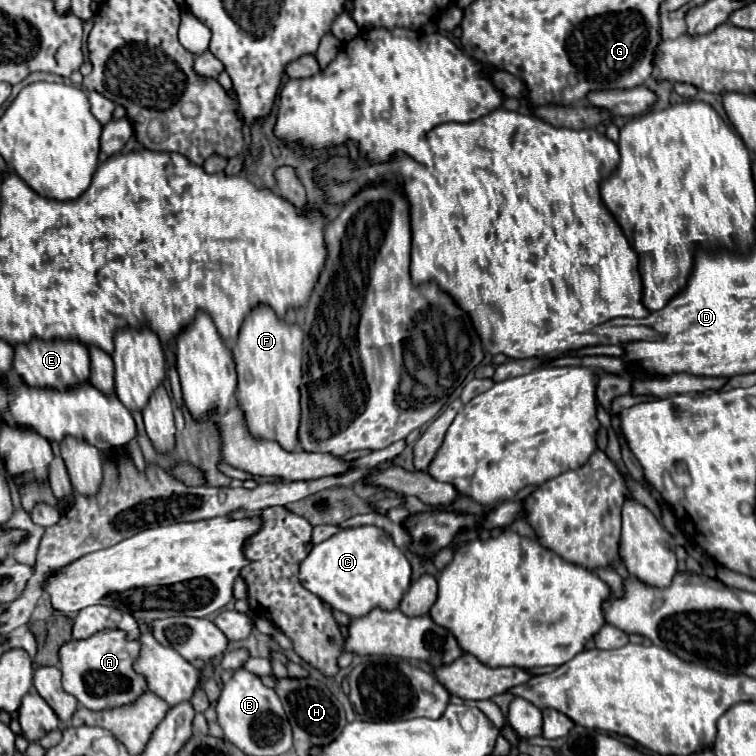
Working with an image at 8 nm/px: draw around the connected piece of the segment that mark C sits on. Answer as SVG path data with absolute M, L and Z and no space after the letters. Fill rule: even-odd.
M359 526L345 528L329 540L315 544L301 564L299 580L333 610L361 618L373 608L395 610L399 606L411 584L411 564L383 528Z

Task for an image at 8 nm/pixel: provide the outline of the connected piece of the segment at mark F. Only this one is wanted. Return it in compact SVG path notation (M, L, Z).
M257 306L245 318L239 340L233 348L233 360L239 376L237 402L245 414L251 436L257 440L273 440L289 452L299 446L301 344L303 330L297 324L279 320L269 306Z

